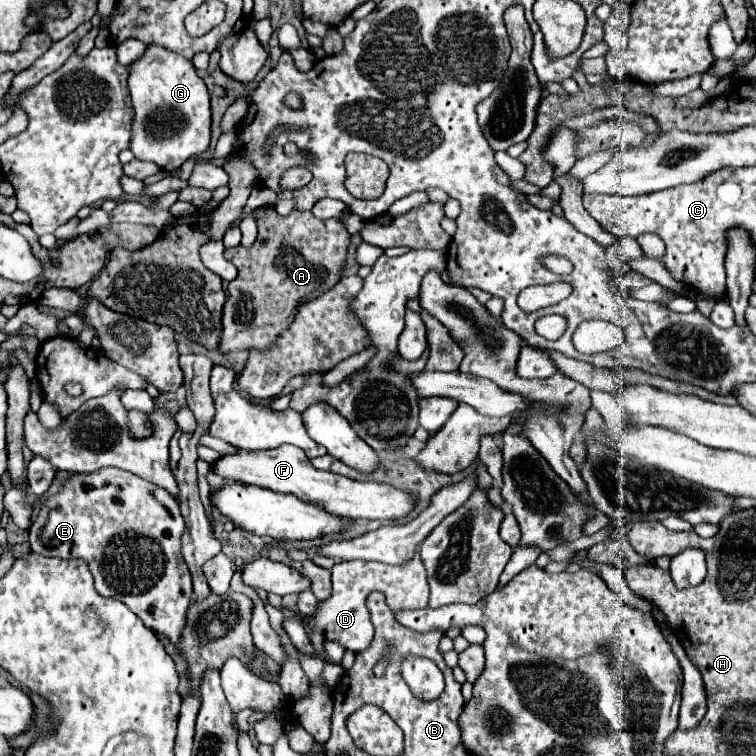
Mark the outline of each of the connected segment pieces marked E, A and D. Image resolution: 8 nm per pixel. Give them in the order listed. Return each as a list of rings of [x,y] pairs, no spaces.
[[[105,467],[95,473],[73,473],[59,493],[41,503],[41,511],[29,529],[31,551],[43,557],[83,559],[95,579],[95,589],[101,597],[113,597],[137,613],[141,621],[155,633],[167,635],[173,643],[179,641],[185,627],[185,613],[191,605],[193,585],[191,573],[181,557],[181,535],[185,521],[179,507],[167,491],[149,481],[135,477],[123,469]]]
[[[271,207],[259,209],[257,217],[259,217],[259,223],[257,223],[259,237],[257,237],[255,245],[251,249],[239,245],[239,247],[225,251],[225,259],[229,259],[239,269],[239,275],[227,287],[229,297],[223,307],[223,317],[221,317],[221,325],[223,325],[221,353],[239,351],[239,349],[253,349],[253,347],[255,349],[269,349],[275,343],[275,339],[279,337],[279,333],[283,333],[291,325],[297,307],[303,301],[315,299],[317,295],[331,289],[341,279],[341,271],[345,265],[345,255],[347,255],[347,247],[349,247],[349,233],[339,219],[321,221],[321,219],[315,219],[313,213],[307,213],[307,211],[305,213],[295,211],[287,217],[281,217]]]
[[[419,553],[407,565],[385,565],[375,561],[345,561],[333,567],[333,593],[327,601],[321,601],[317,611],[307,617],[307,627],[321,631],[329,641],[337,641],[341,647],[353,653],[361,653],[369,647],[373,639],[371,617],[365,607],[367,595],[373,591],[381,591],[387,601],[401,601],[401,607],[407,609],[423,609],[429,599],[429,585],[425,577],[423,563],[419,561]]]

